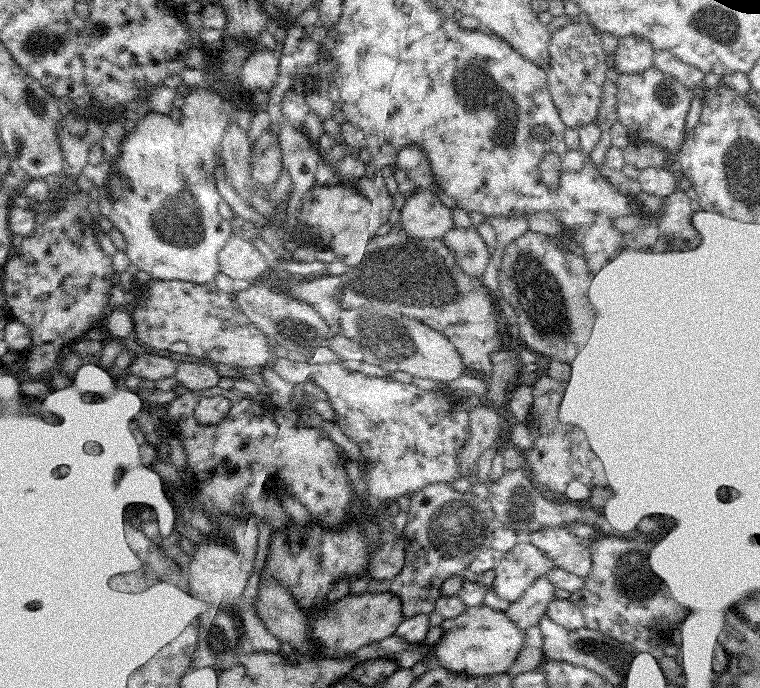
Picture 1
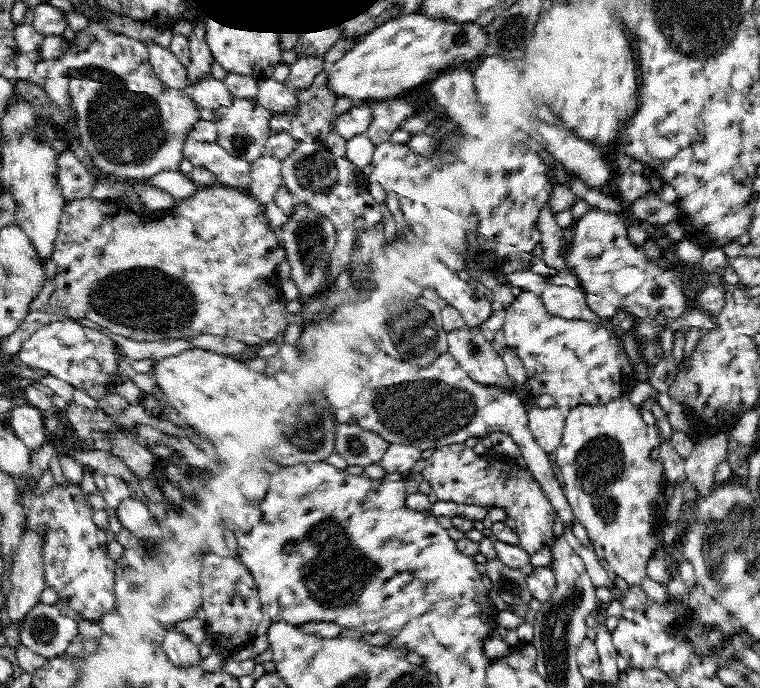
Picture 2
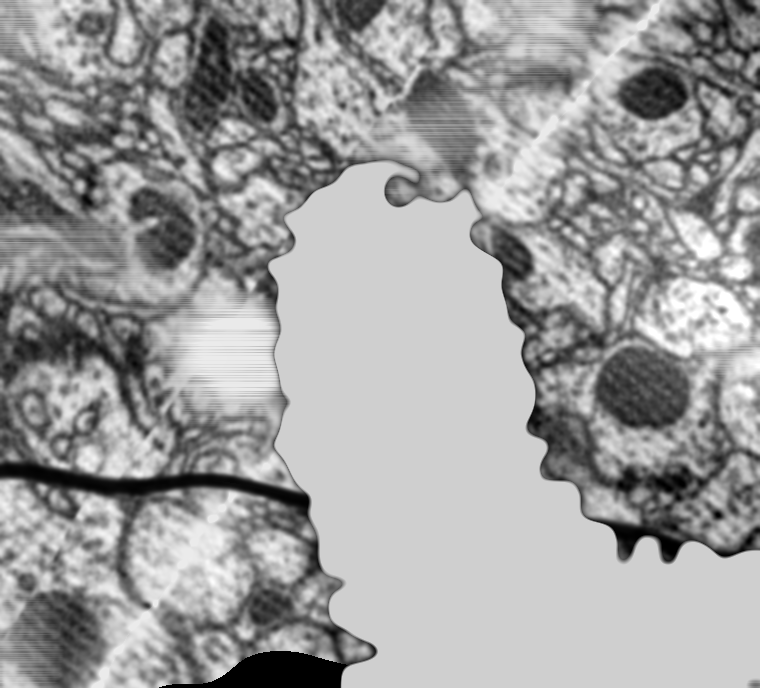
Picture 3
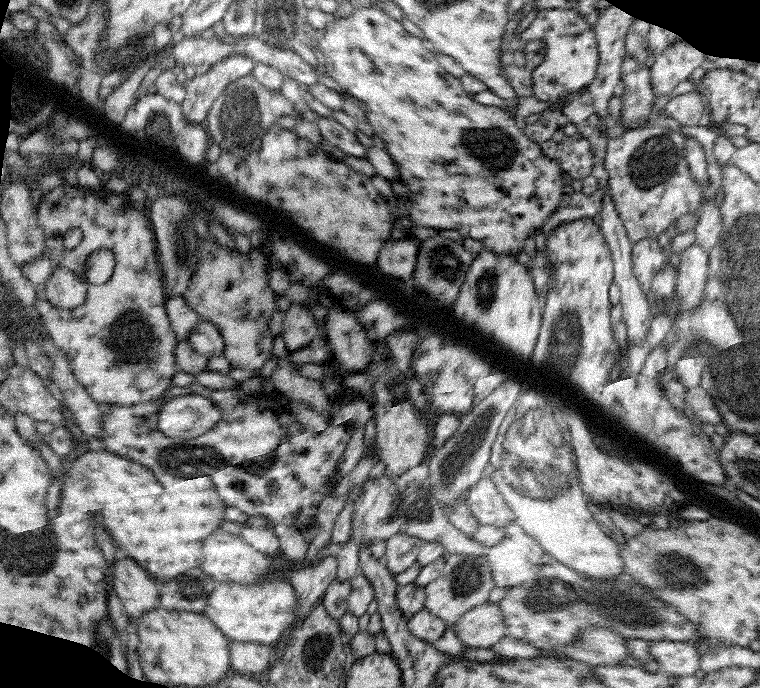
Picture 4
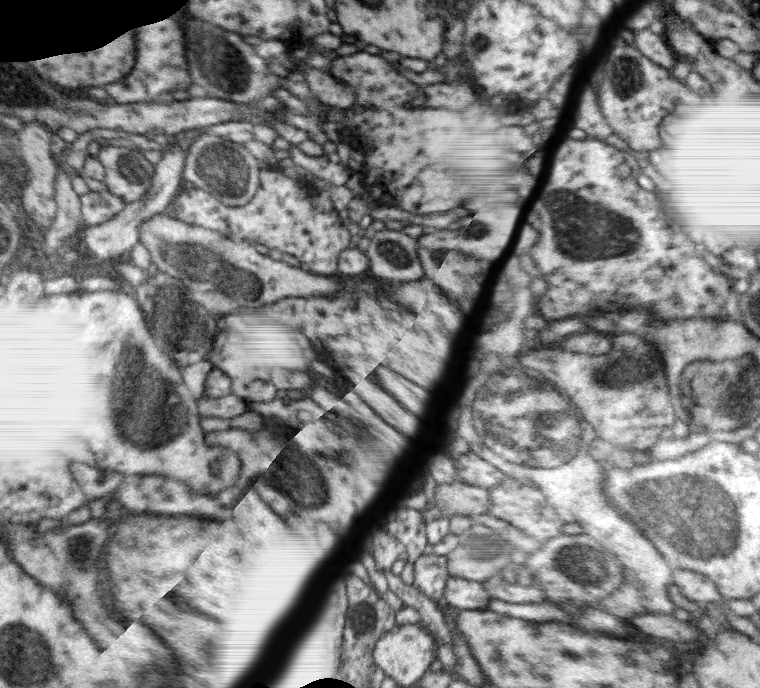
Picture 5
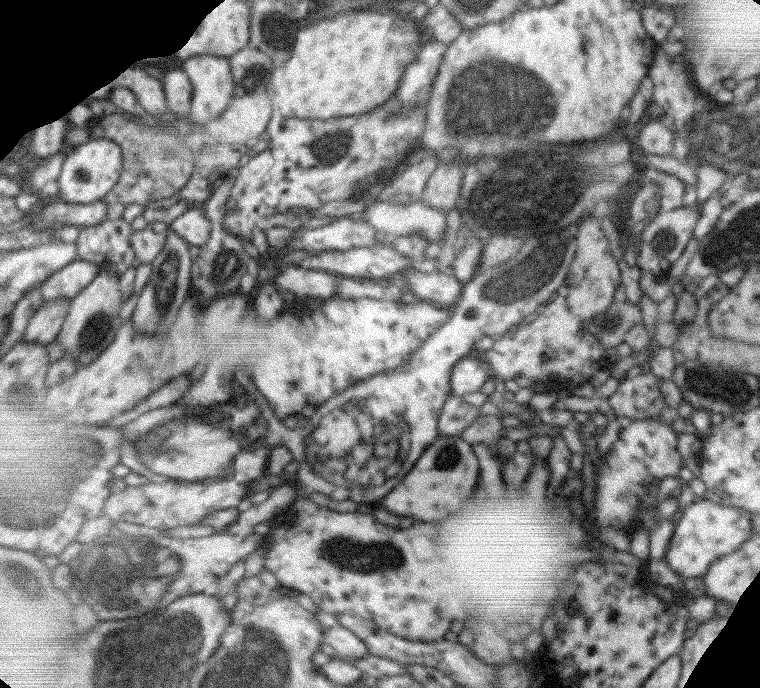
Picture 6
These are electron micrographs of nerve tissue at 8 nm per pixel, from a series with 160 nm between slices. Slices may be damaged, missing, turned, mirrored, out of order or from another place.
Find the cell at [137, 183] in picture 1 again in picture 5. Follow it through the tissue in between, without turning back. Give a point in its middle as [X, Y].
[128, 172]

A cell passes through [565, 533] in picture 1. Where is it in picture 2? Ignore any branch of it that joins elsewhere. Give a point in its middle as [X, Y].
[230, 171]

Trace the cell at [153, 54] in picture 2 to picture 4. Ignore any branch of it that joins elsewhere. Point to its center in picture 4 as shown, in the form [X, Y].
[479, 627]

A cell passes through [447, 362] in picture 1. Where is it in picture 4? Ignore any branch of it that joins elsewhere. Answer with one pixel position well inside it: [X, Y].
[391, 360]

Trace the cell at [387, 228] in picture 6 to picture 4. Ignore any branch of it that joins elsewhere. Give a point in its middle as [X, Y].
[234, 293]

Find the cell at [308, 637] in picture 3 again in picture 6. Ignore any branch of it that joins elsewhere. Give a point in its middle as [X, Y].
[216, 23]

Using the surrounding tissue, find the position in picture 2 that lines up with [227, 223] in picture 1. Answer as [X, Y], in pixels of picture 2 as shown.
[559, 472]

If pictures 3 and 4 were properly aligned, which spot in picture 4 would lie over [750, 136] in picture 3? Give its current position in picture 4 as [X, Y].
[721, 234]

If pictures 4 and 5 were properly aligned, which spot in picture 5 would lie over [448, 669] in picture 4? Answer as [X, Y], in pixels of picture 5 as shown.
[498, 621]

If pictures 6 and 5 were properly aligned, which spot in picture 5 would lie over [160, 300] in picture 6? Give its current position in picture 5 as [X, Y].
[434, 510]

